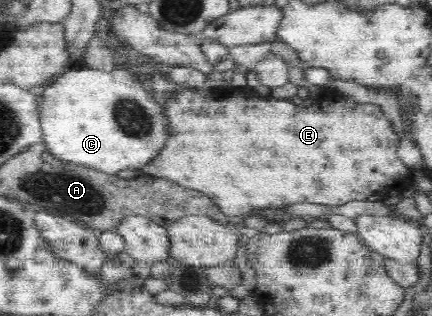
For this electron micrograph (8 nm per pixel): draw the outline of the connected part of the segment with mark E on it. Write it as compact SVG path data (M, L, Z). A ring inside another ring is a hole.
M179 88L162 106L171 135L141 171L215 197L214 204L229 217L247 215L251 207L283 208L293 203L345 205L357 200L379 202L395 183L411 175L411 168L397 156L400 138L385 113L376 104L357 103L348 96L333 101L327 111L318 108L311 111L293 105L289 99L260 97L247 89Z

